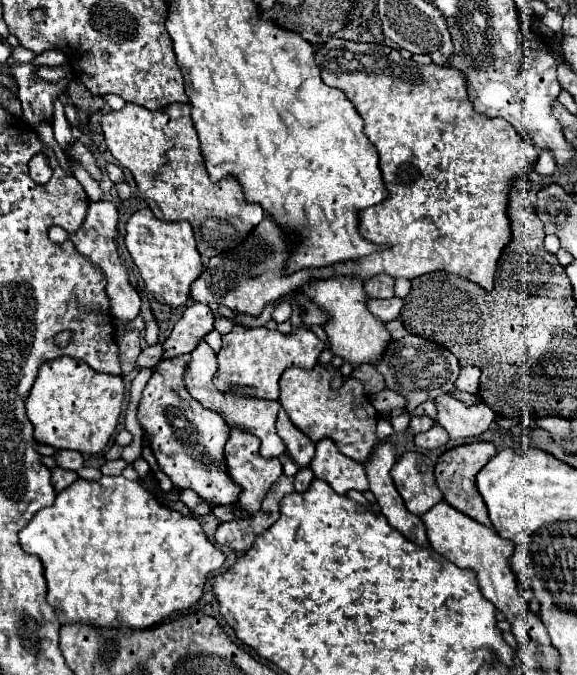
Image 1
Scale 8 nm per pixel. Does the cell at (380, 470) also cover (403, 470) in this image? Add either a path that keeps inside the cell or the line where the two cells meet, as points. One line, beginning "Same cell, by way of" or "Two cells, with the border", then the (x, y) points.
Two cells, with the border (396, 460), (390, 471), (391, 480), (394, 482), (398, 493), (402, 496), (406, 509), (410, 513), (421, 517)

